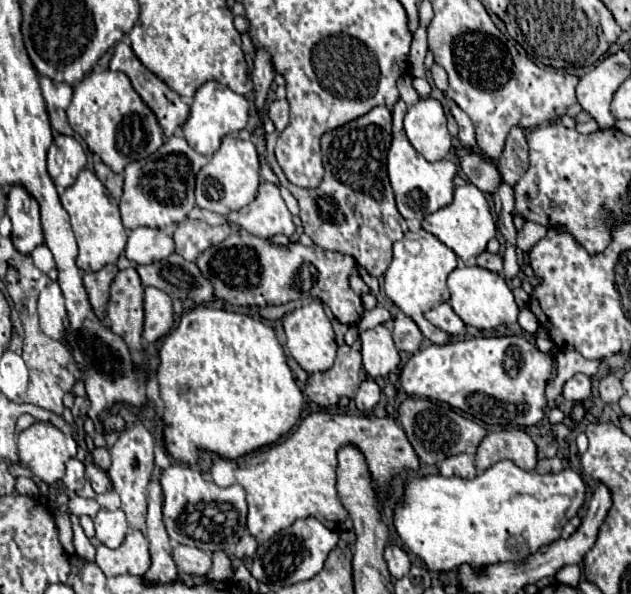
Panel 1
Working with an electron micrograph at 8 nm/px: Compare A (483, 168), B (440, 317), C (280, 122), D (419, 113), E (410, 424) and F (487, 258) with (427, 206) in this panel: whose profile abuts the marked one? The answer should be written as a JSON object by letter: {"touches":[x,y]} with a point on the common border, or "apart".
{"A":{"touches":[458,167]},"B":"apart","C":{"touches":[390,182]},"D":{"touches":[421,154]},"E":"apart","F":"apart"}

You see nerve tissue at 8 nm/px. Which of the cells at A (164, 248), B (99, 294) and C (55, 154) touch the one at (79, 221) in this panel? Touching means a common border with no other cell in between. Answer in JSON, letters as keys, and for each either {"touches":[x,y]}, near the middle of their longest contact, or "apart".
{"A":{"touches":[126,238]},"B":{"touches":[100,268]},"C":{"touches":[76,176]}}

